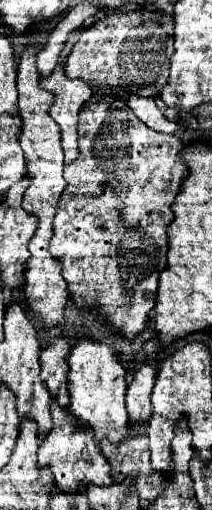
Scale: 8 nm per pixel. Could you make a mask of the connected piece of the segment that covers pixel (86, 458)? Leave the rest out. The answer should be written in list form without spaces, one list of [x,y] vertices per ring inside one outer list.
[[[57,401],[51,403],[51,417],[53,417],[53,427],[39,443],[37,455],[39,455],[39,465],[51,467],[55,475],[55,483],[63,491],[77,491],[77,487],[85,487],[87,483],[95,483],[95,485],[113,483],[111,465],[107,463],[107,457],[99,449],[93,429],[87,425],[81,425],[75,419],[75,415],[67,407],[61,407]]]

